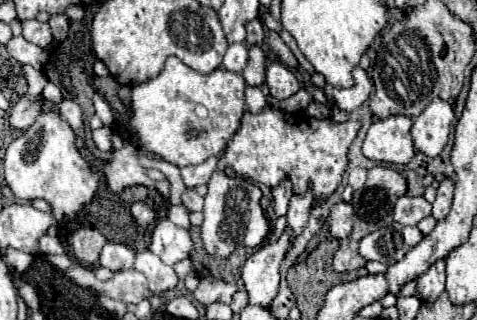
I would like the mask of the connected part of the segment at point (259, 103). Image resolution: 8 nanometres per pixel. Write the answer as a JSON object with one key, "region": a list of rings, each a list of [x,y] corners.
{"region":[[[252,86],[246,88],[246,106],[248,106],[248,112],[258,114],[258,112],[262,112],[266,108],[266,104],[268,102],[266,102],[264,94],[258,88],[252,88]]]}

